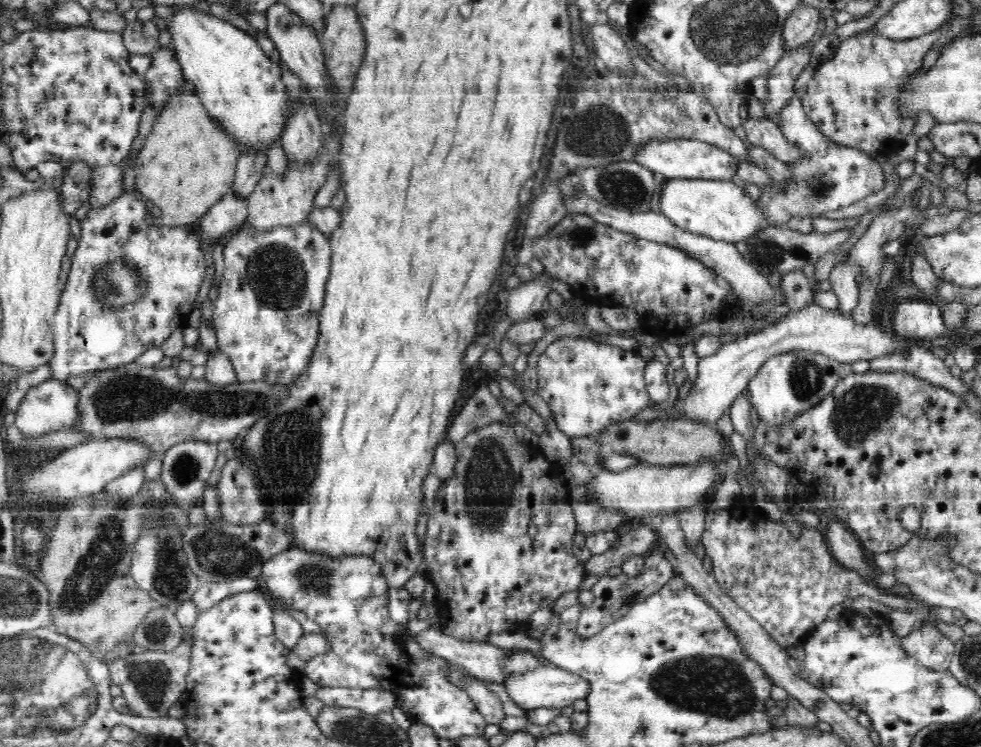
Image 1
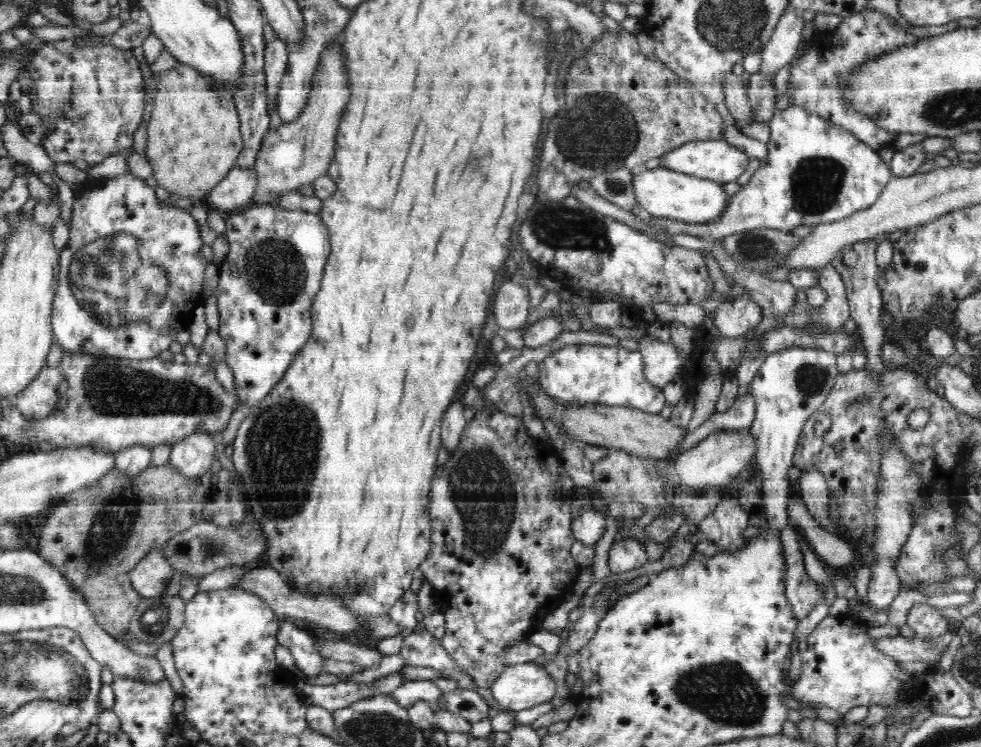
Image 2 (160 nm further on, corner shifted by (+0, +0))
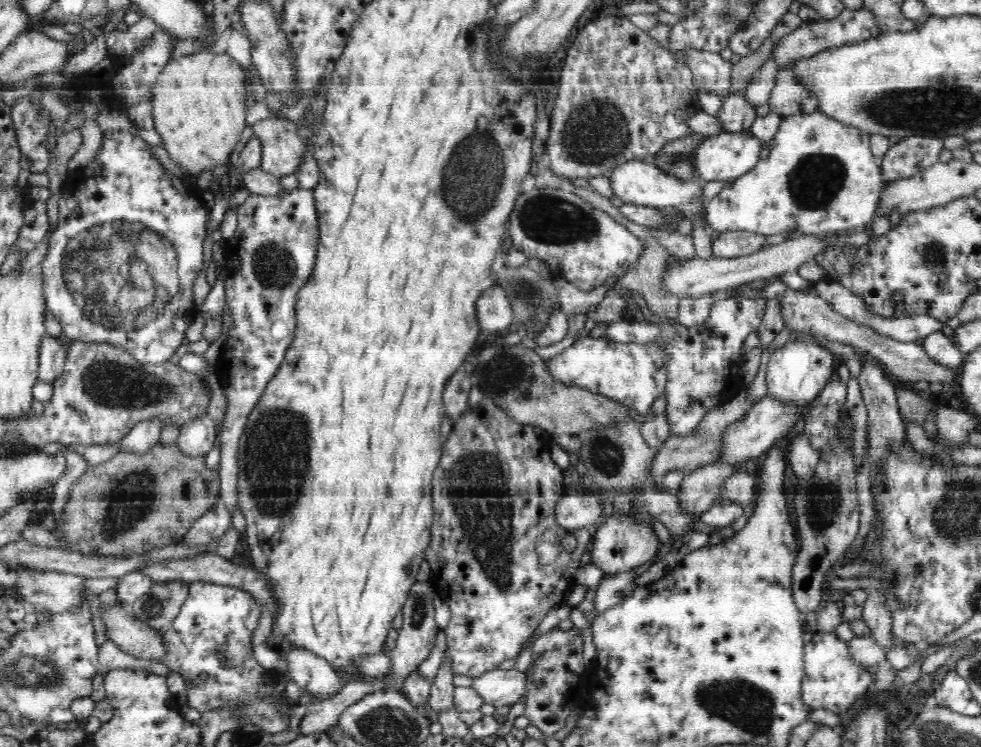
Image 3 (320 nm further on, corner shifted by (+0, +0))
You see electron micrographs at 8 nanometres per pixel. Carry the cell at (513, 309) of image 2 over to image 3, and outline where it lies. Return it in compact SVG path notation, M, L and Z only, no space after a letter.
M498 286L490 287L490 292L478 300L477 321L481 330L488 333L495 333L512 324L514 313L510 306L510 299L504 288Z

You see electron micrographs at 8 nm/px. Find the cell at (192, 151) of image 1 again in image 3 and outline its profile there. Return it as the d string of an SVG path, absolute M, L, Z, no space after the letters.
M196 52L169 61L154 83L150 100L154 127L172 160L190 174L198 175L212 169L218 162L226 162L246 128L246 94L248 89L245 70L226 52L222 56L212 56L210 52Z

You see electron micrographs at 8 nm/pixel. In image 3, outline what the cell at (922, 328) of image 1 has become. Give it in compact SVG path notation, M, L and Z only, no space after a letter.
M942 331L927 334L922 345L928 356L942 366L957 368L963 364L964 356L961 350Z

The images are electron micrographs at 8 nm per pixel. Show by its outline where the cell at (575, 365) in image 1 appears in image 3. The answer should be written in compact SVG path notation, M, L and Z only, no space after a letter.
M580 336L563 352L546 362L555 382L568 387L580 387L594 394L604 395L646 413L655 400L663 396L666 376L666 351L658 343L619 343L611 339Z

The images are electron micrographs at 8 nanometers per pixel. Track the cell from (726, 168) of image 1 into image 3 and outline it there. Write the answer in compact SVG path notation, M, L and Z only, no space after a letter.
M745 132L722 133L708 137L706 141L700 143L692 154L691 162L694 163L695 176L704 182L719 180L729 183L745 175L760 162L760 150L762 150L762 142L753 135L749 136Z

